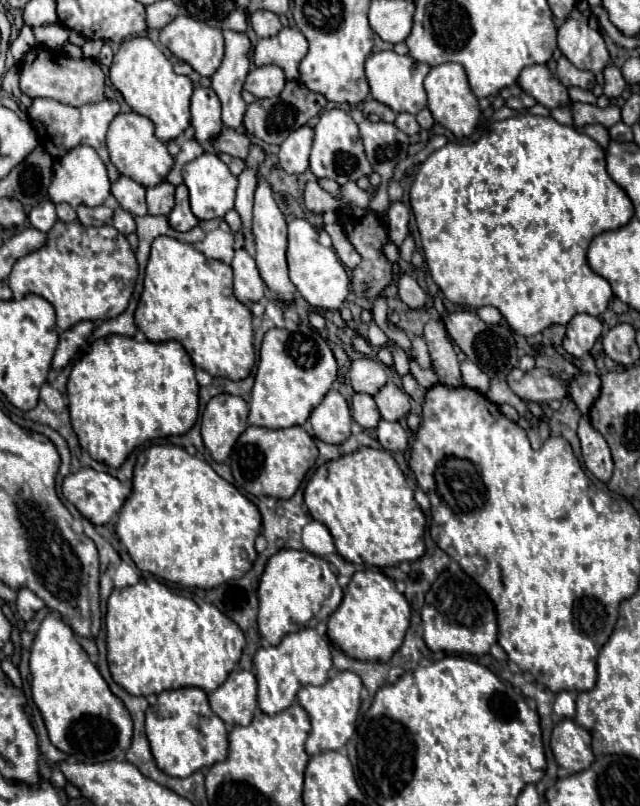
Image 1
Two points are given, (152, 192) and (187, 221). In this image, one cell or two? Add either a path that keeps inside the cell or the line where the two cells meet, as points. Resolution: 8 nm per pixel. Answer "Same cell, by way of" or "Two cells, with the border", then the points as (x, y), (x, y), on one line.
Two cells, with the border (166, 216), (173, 210), (175, 204), (174, 196), (176, 193), (176, 186)

